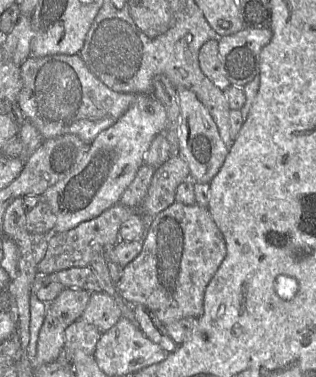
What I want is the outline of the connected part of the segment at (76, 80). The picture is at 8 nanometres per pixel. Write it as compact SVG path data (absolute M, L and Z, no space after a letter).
M55 54L41 58L29 56L20 66L20 70L22 88L17 97L17 105L24 118L36 127L43 139L71 133L90 145L100 132L112 126L127 111L137 96L106 87L89 70L79 54Z

